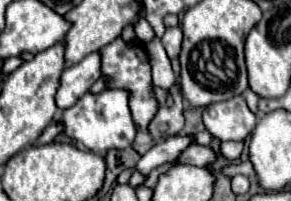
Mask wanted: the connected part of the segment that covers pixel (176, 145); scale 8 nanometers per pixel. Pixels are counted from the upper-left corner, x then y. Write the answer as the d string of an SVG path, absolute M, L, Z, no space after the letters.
M176 135L176 137L170 137L158 145L154 145L138 163L136 163L136 169L144 175L148 175L154 167L158 165L164 165L164 163L174 163L182 151L186 147L190 147L194 143L194 135Z

